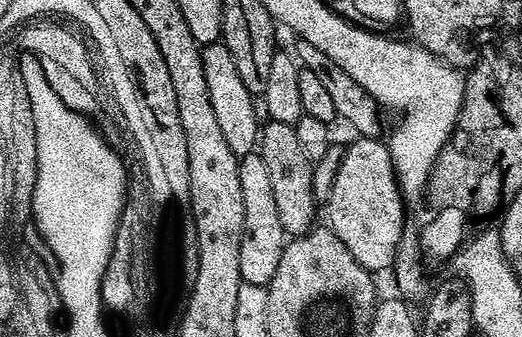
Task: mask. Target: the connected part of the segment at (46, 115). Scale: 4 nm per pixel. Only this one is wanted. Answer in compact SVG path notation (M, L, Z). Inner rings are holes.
M27 54L20 58L18 73L28 89L36 133L36 197L32 199L31 217L36 220L41 234L46 236L46 247L52 257L61 261L62 280L68 280L76 288L78 284L84 284L86 288L86 284L90 286L92 280L94 286L106 261L109 242L115 230L120 227L120 213L126 209L124 193L128 190L128 174L124 171L125 159L113 157L103 142L100 142L101 137L85 125L85 119L58 101L48 88L40 61L29 58Z

